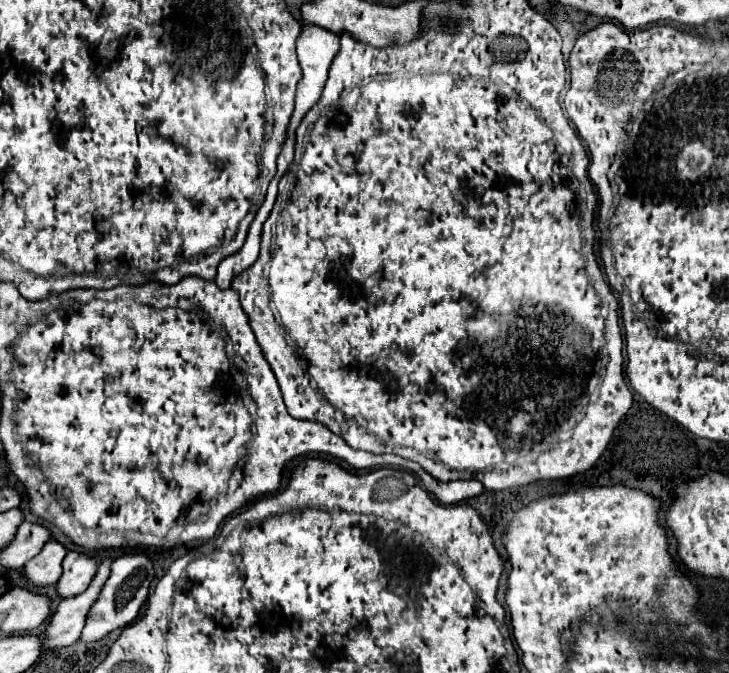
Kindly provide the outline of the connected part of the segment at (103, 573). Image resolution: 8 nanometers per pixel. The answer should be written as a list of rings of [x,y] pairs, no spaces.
[[[112,558],[104,560],[98,566],[98,572],[96,572],[92,584],[88,586],[88,592],[82,592],[80,596],[62,600],[58,604],[56,612],[50,618],[48,628],[44,630],[44,650],[58,650],[58,648],[74,644],[80,638],[88,608],[92,606],[100,588],[104,586],[104,582],[110,574],[110,564],[112,564]]]

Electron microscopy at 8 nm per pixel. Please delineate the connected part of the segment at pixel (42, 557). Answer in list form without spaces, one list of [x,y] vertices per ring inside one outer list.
[[[46,542],[38,556],[28,560],[22,568],[22,576],[26,582],[34,584],[36,588],[46,588],[58,582],[62,574],[62,560],[66,556],[66,550],[60,542]]]

